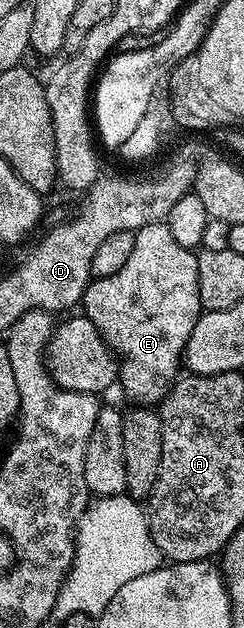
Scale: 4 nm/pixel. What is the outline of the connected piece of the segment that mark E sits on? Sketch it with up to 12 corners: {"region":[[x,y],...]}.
{"region":[[165,221],[93,277],[84,317],[137,407],[164,401],[203,312]]}

